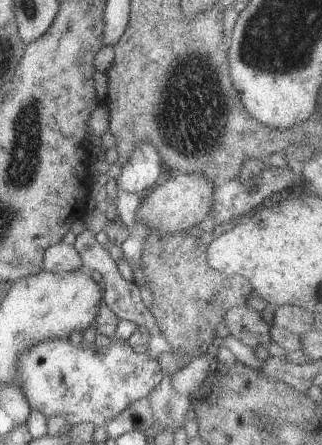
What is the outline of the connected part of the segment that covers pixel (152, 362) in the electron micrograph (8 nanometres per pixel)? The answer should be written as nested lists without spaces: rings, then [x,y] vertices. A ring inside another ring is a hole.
[[[55,338],[50,340],[45,340],[39,343],[36,343],[34,346],[31,346],[24,354],[18,356],[16,361],[16,368],[18,369],[18,374],[21,376],[22,386],[19,388],[24,395],[24,398],[29,404],[29,409],[38,411],[41,415],[44,415],[46,418],[53,417],[55,415],[62,415],[66,420],[66,424],[73,426],[81,422],[92,423],[95,427],[103,426],[104,423],[107,423],[110,419],[113,419],[115,415],[121,413],[131,401],[135,401],[140,397],[147,396],[150,391],[160,382],[161,369],[157,357],[150,356],[151,351],[146,351],[140,354],[136,354],[131,350],[131,347],[128,346],[127,341],[121,341],[120,339],[113,338],[111,343],[103,348],[102,351],[97,351],[93,346],[92,349],[83,350],[81,346],[78,348],[73,347],[69,344],[67,338]]]

